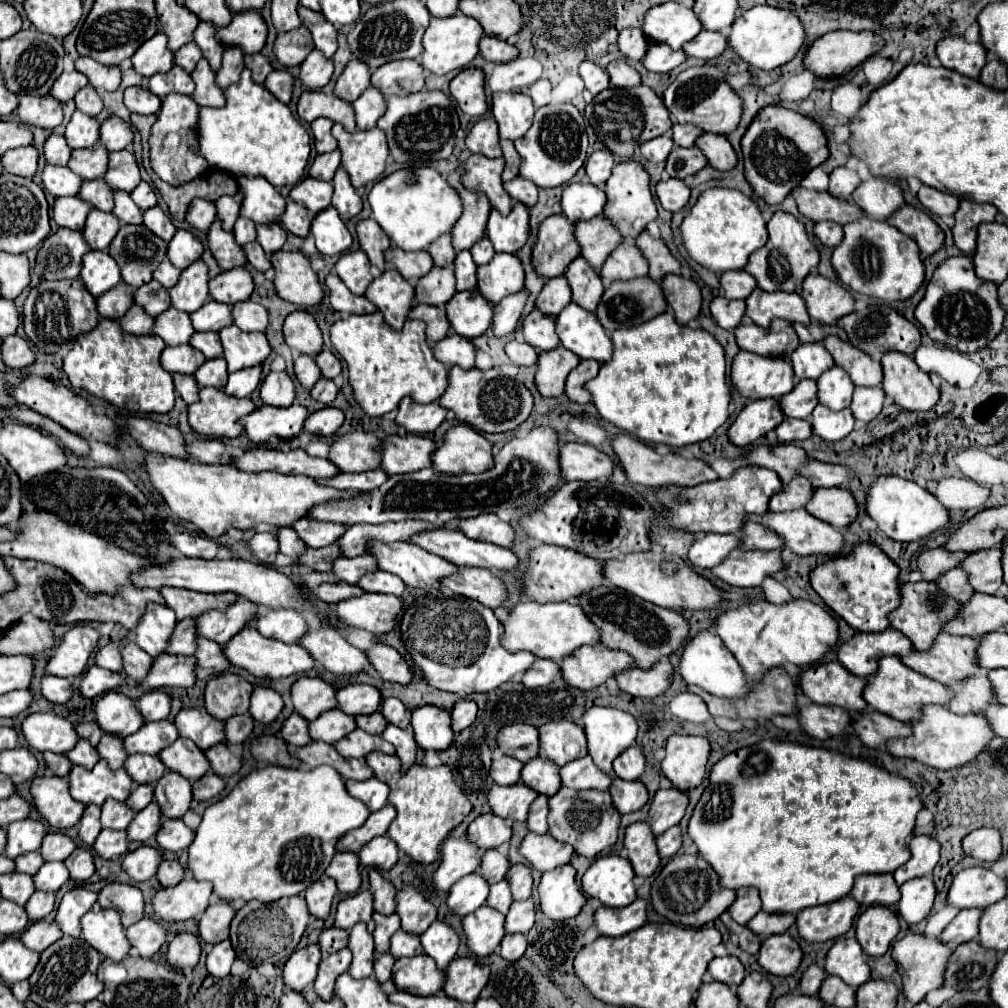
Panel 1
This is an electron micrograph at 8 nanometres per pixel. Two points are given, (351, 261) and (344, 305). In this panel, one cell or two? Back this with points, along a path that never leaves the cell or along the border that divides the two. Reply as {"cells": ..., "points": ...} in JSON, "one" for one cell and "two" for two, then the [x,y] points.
{"cells":"two","points":[[343,281],[344,284],[346,284],[346,286],[348,287],[348,290],[350,290],[350,292],[353,292],[354,294]]}

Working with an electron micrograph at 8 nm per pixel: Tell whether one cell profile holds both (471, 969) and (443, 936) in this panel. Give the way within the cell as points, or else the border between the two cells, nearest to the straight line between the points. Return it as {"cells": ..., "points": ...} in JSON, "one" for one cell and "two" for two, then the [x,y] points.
{"cells":"two","points":[[445,970],[455,960],[455,957],[457,957]]}

